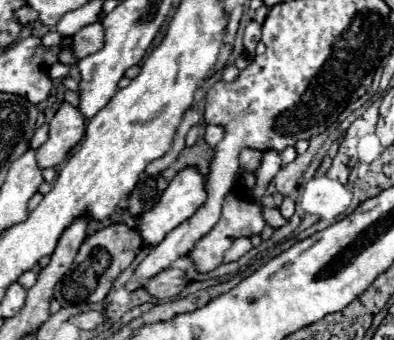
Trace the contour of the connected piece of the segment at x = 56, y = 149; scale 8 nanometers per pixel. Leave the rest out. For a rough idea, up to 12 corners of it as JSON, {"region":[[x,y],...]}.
{"region":[[62,103],[48,141],[36,149],[44,169],[62,163],[84,137],[78,107]]}

